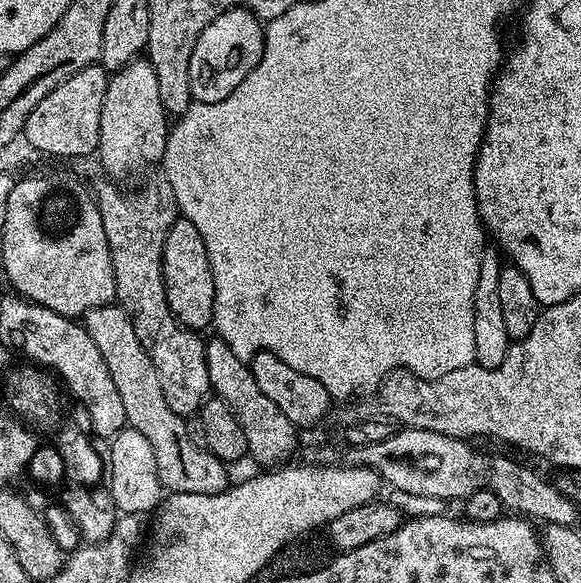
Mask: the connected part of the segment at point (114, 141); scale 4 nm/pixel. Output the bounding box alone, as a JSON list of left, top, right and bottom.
[96,59,168,178]

